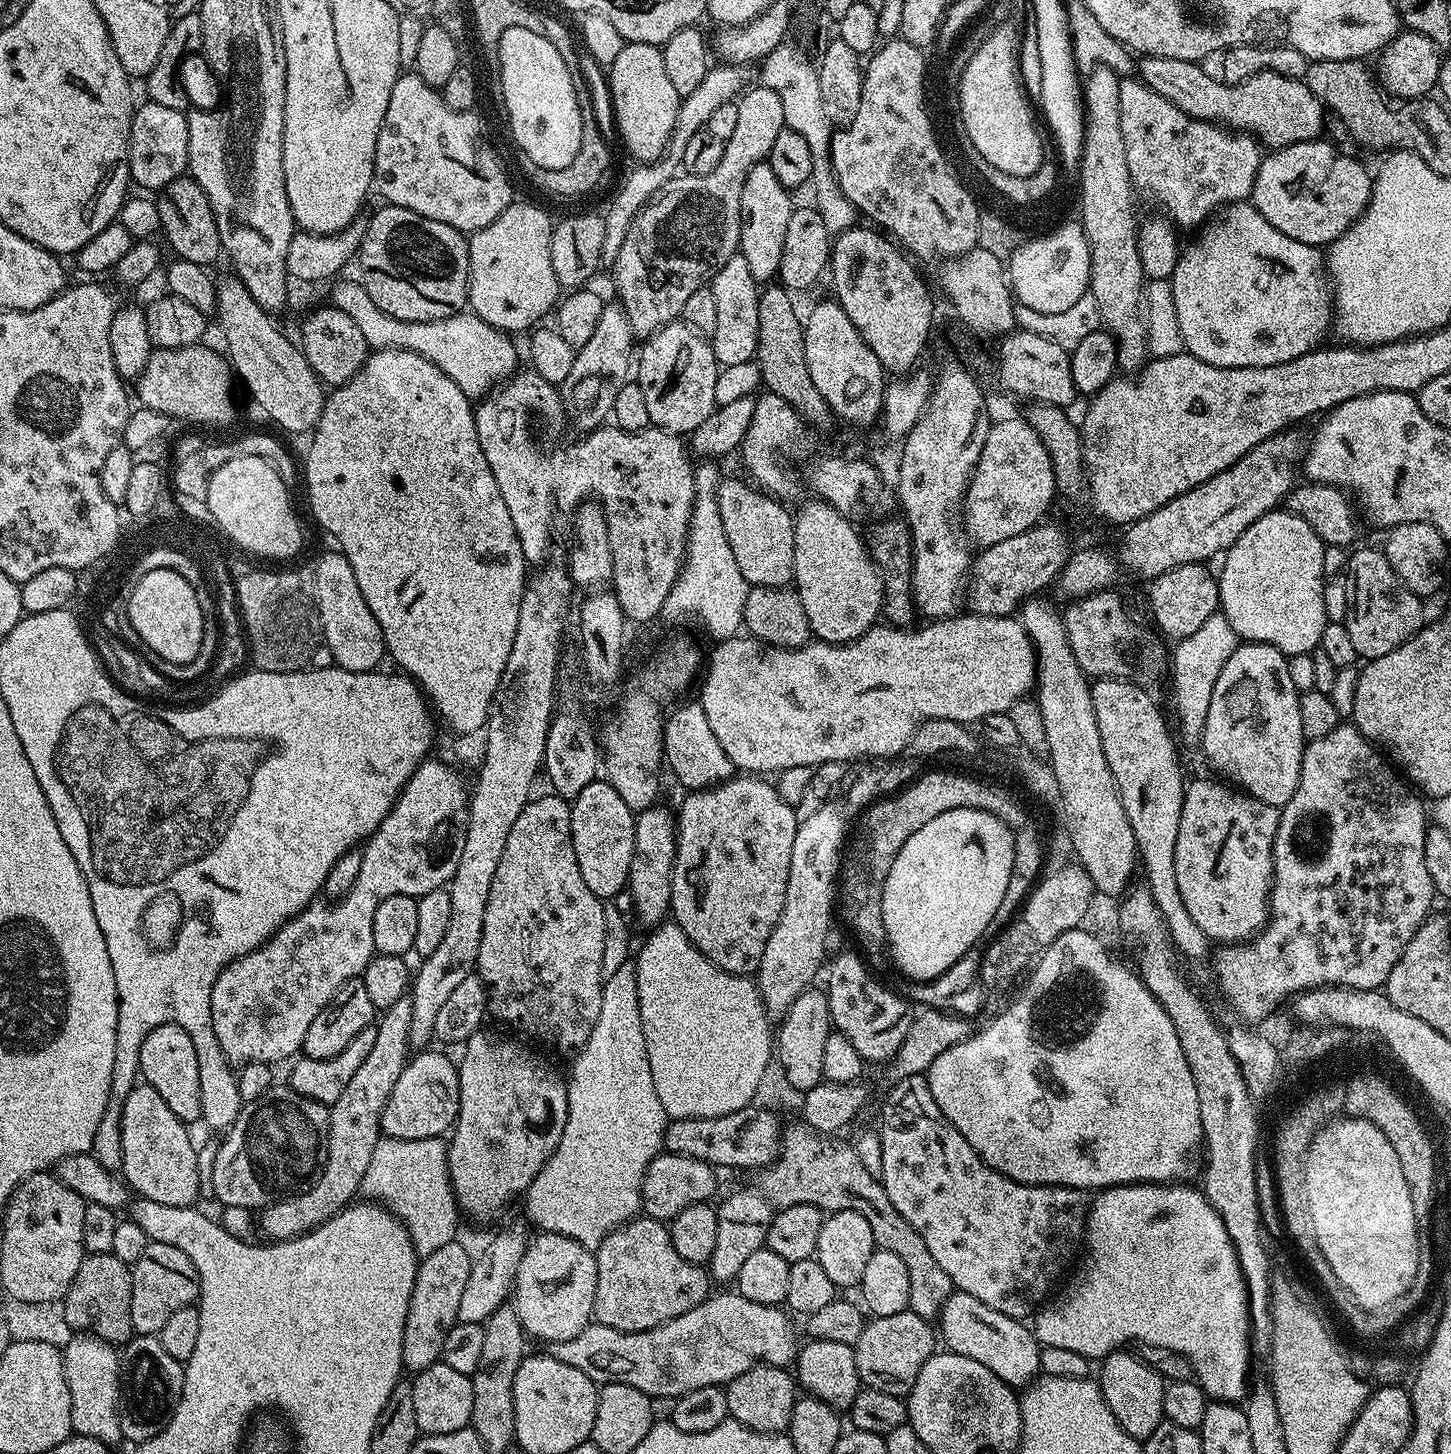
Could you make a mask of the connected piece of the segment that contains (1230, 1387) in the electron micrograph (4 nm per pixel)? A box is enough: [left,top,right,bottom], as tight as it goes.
[1034,1182,1254,1402]

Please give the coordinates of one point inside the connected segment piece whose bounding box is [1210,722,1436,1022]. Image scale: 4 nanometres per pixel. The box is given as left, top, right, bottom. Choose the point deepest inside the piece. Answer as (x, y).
(1350, 887)

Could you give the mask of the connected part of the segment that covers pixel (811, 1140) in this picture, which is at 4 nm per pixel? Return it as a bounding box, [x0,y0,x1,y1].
[755,1122,954,1322]

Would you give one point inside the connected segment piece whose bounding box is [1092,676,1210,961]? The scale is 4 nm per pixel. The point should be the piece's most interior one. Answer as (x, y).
(1142, 757)

